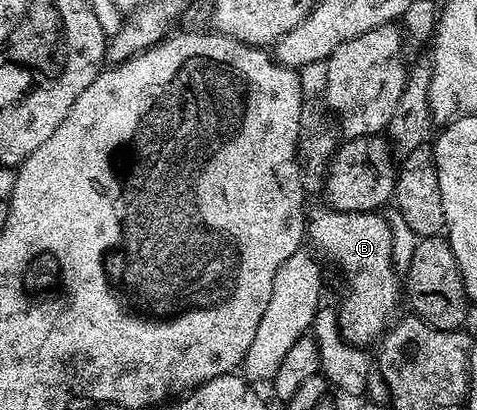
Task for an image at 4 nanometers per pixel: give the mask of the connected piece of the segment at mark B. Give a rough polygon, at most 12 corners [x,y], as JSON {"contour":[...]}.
{"contour":[[312,208],[306,236],[347,284],[337,324],[378,342],[401,277],[379,211]]}

